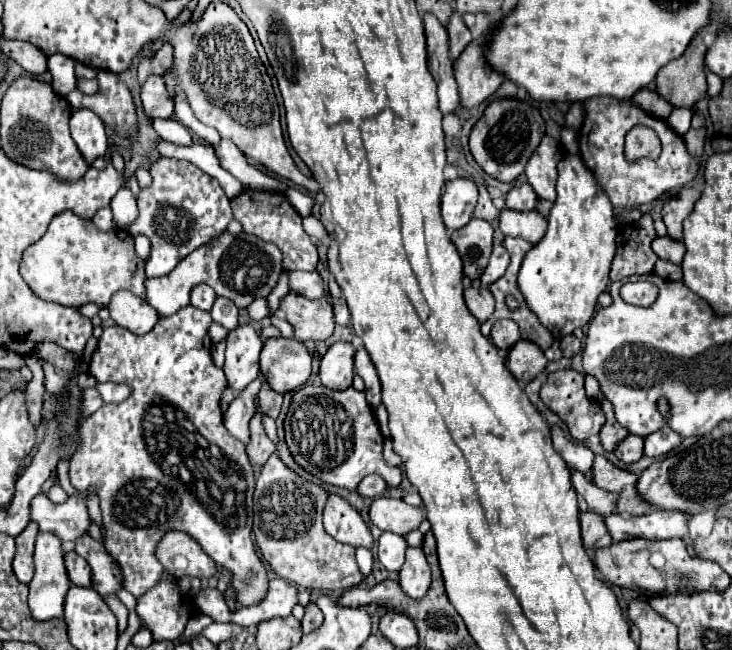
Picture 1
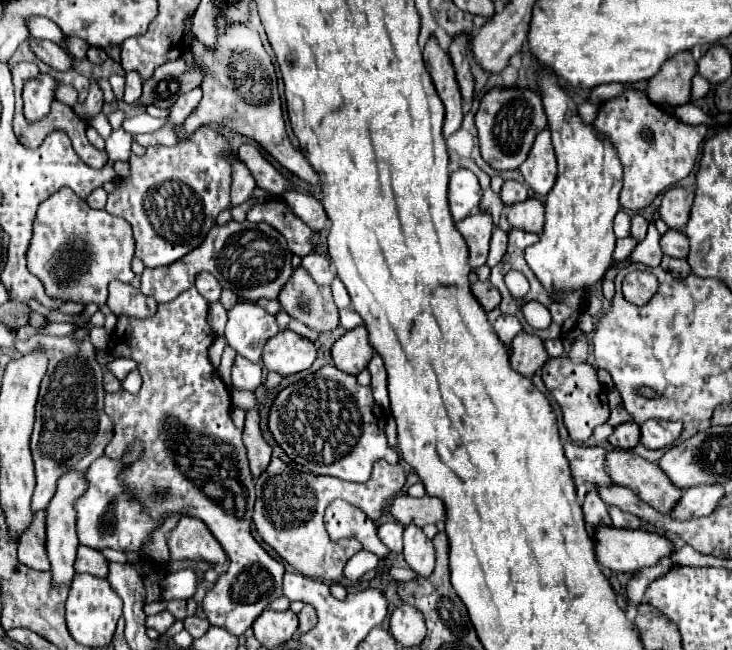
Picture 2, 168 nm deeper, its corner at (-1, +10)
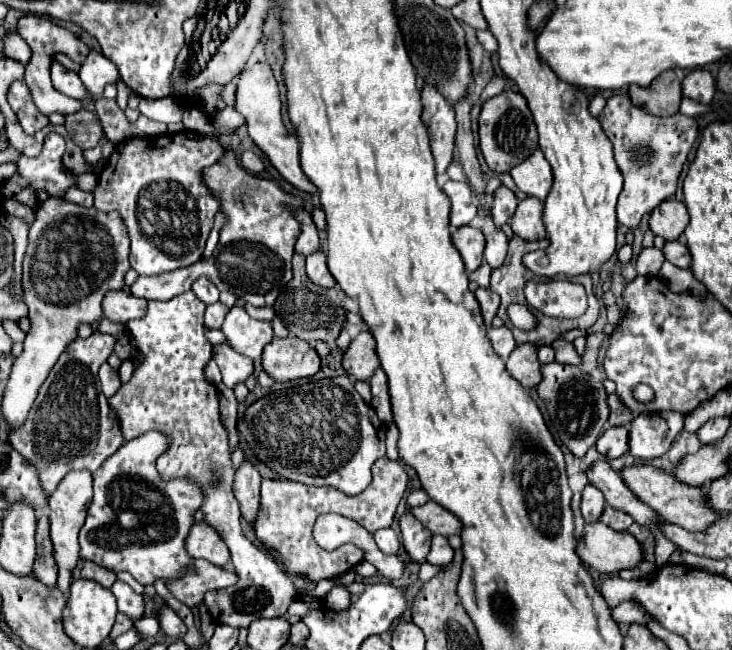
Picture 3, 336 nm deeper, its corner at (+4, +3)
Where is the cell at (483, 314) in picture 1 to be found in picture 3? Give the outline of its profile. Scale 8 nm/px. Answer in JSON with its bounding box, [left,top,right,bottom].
[474,289,500,327]

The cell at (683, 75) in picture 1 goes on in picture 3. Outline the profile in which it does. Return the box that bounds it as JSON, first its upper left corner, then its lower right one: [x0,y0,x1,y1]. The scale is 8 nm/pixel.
[630,71,682,115]

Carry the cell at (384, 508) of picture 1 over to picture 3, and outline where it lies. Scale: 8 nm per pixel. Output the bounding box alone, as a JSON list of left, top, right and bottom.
[410,501,460,535]

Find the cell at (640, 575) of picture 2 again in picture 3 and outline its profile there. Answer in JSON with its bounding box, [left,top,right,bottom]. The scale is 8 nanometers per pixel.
[612,599,648,625]

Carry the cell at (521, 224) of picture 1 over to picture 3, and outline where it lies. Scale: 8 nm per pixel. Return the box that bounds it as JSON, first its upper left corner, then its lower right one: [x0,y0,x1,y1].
[510,197,546,241]

